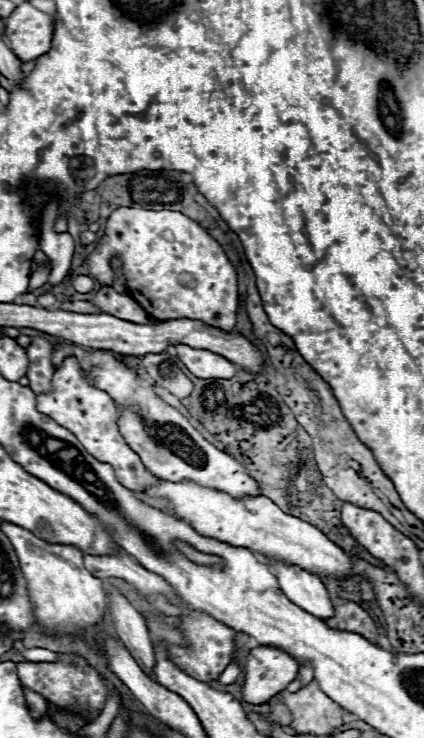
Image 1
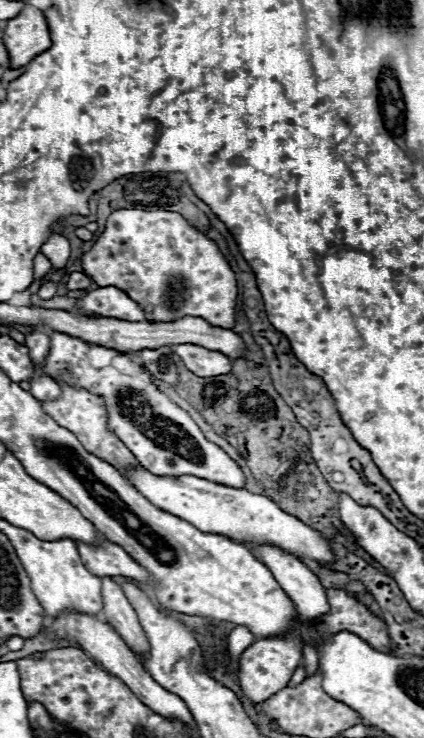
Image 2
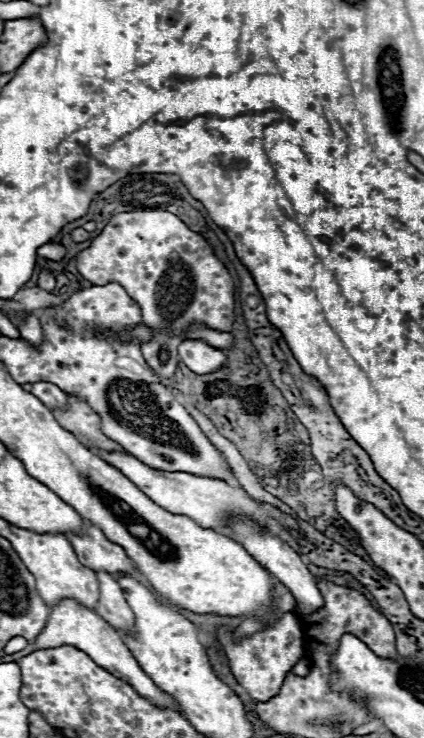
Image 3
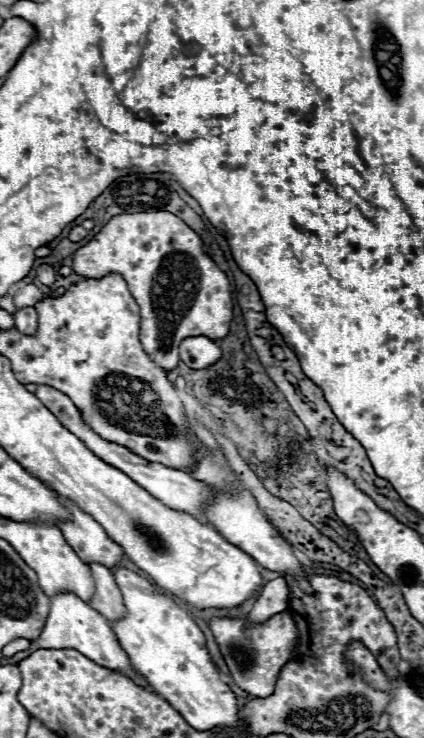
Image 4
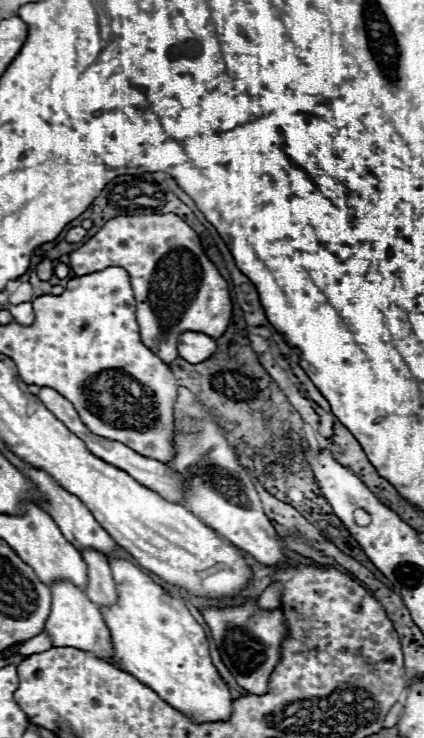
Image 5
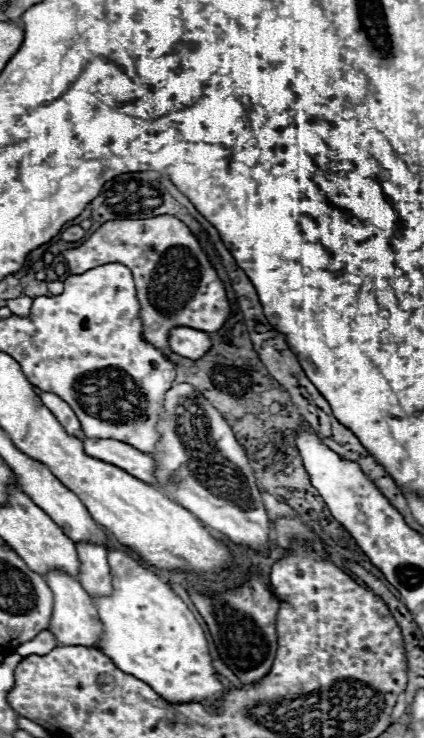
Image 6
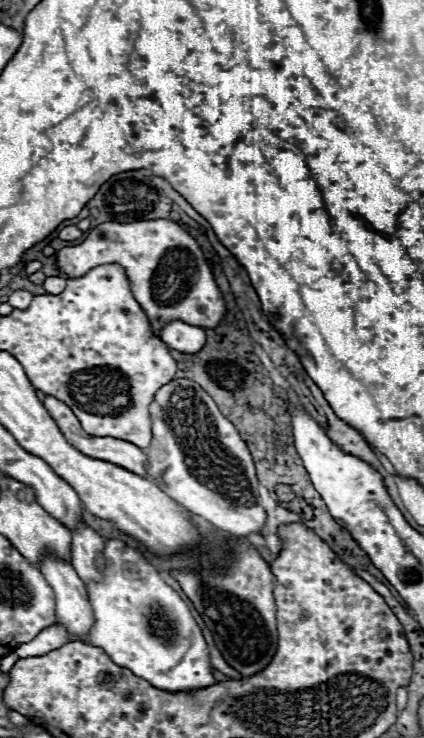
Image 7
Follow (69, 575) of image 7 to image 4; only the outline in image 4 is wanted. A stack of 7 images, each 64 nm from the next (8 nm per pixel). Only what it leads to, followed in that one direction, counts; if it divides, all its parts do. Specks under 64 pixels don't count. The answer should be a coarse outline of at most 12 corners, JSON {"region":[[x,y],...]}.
{"region":[[76,594],[52,598],[38,648],[74,648],[150,686],[102,614]]}

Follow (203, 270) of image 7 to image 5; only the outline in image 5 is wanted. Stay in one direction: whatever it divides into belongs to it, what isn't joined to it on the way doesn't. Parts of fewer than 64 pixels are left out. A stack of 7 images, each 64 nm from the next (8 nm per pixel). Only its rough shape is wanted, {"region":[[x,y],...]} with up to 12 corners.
{"region":[[116,216],[70,254],[126,268],[142,342],[218,338],[228,282],[180,216]]}

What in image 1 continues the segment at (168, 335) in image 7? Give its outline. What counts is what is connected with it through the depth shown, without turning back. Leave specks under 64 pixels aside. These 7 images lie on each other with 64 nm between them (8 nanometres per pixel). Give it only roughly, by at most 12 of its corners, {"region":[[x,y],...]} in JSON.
{"region":[[178,344],[194,376],[230,380],[238,372],[224,356]]}

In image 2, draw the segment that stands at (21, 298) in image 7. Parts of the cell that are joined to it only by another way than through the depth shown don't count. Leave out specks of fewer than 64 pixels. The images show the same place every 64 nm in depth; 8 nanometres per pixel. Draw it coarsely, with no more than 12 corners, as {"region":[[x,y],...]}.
{"region":[[34,328],[26,346],[34,364],[42,368],[50,350],[50,336]]}

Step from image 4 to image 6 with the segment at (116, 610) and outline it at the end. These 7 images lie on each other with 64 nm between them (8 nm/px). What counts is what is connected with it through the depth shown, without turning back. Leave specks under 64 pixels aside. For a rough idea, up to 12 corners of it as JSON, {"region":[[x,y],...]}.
{"region":[[76,544],[80,584],[94,596],[110,596],[108,550]]}

